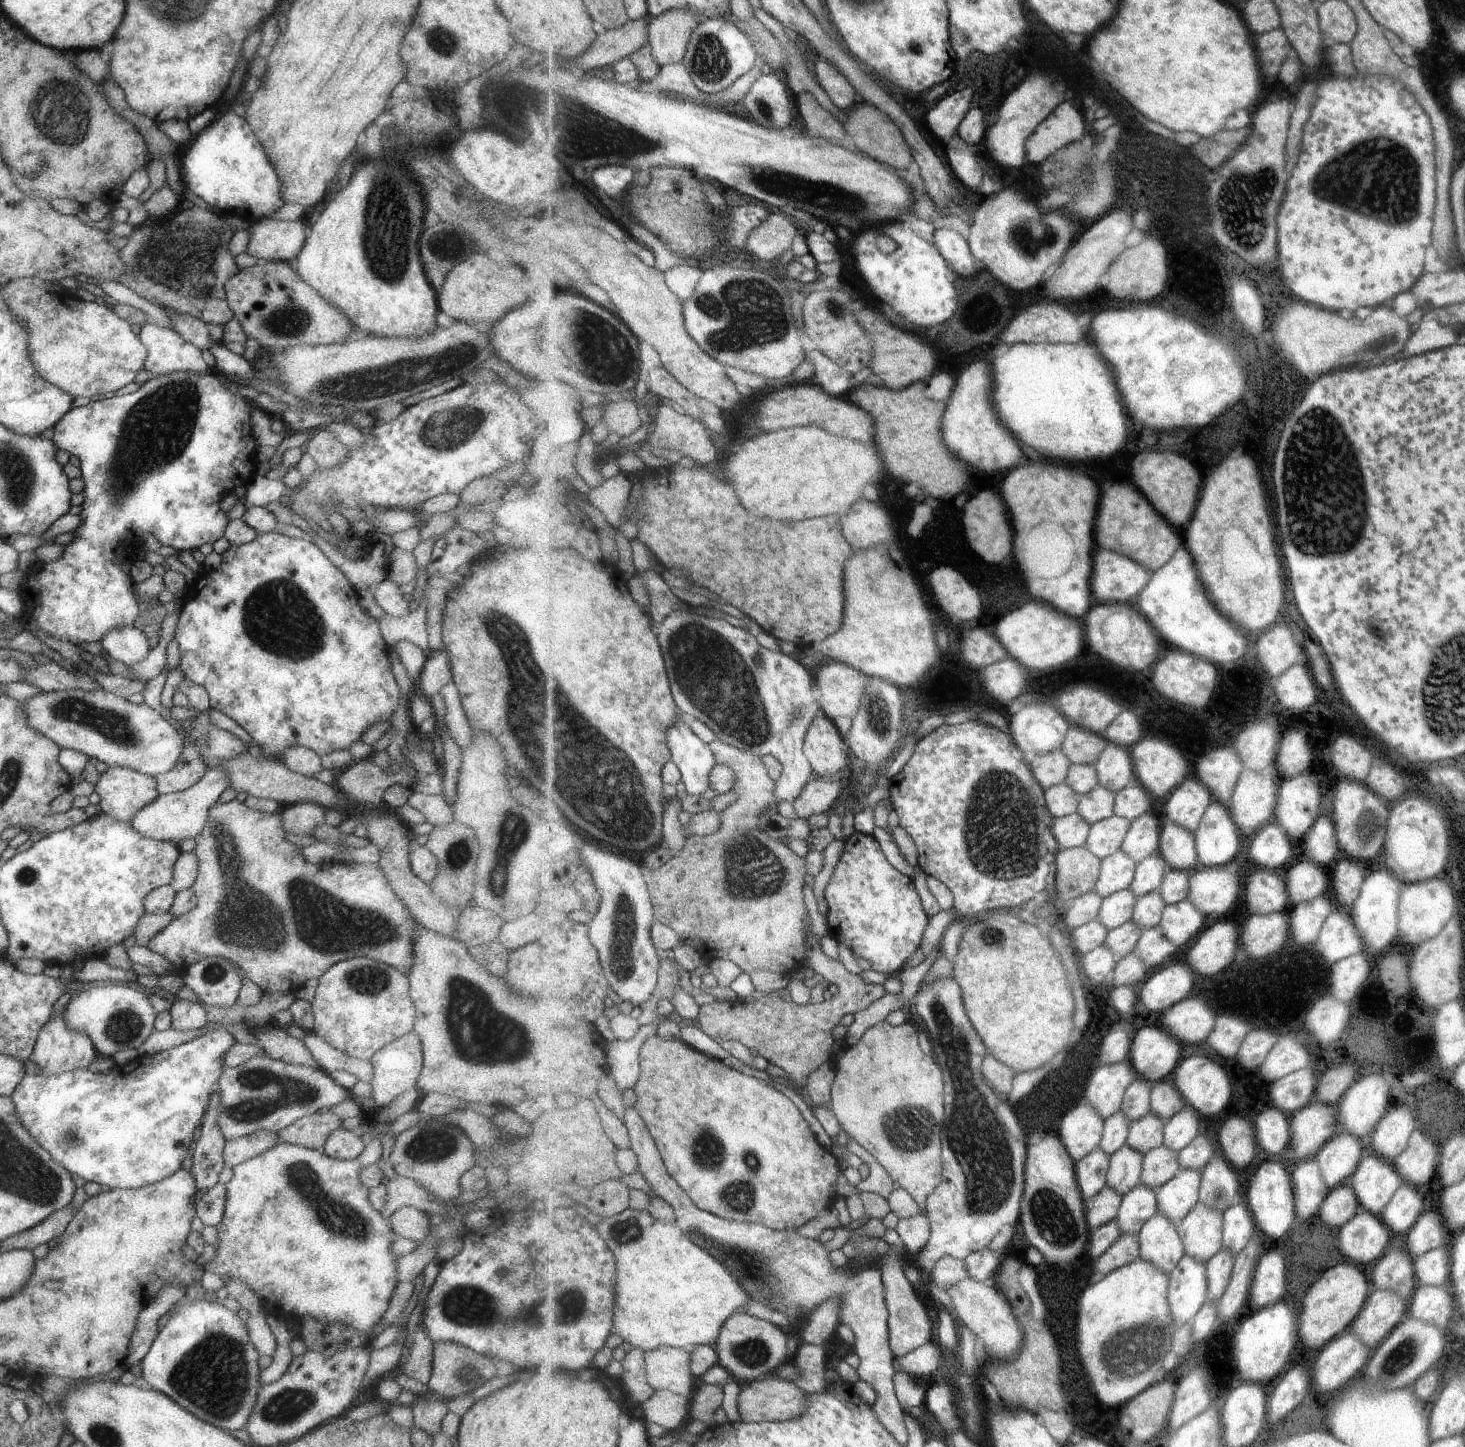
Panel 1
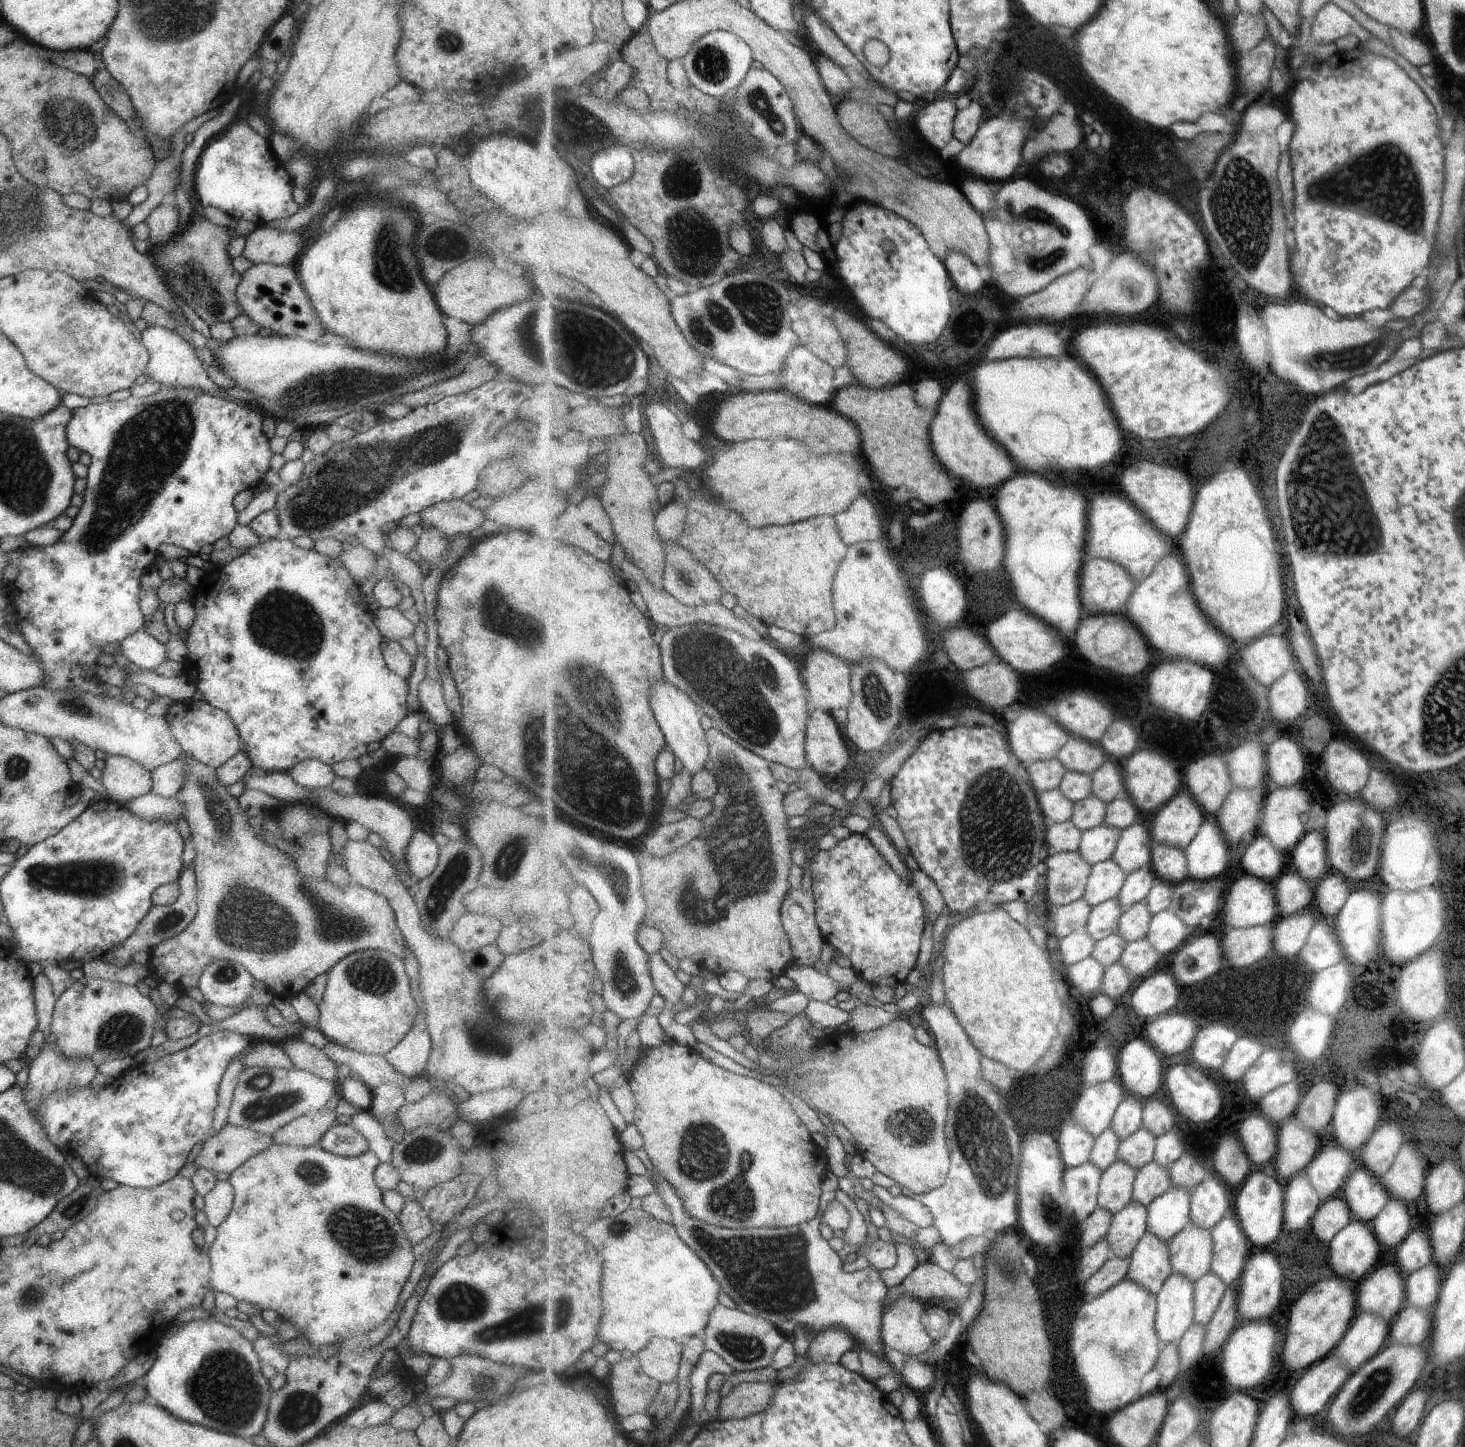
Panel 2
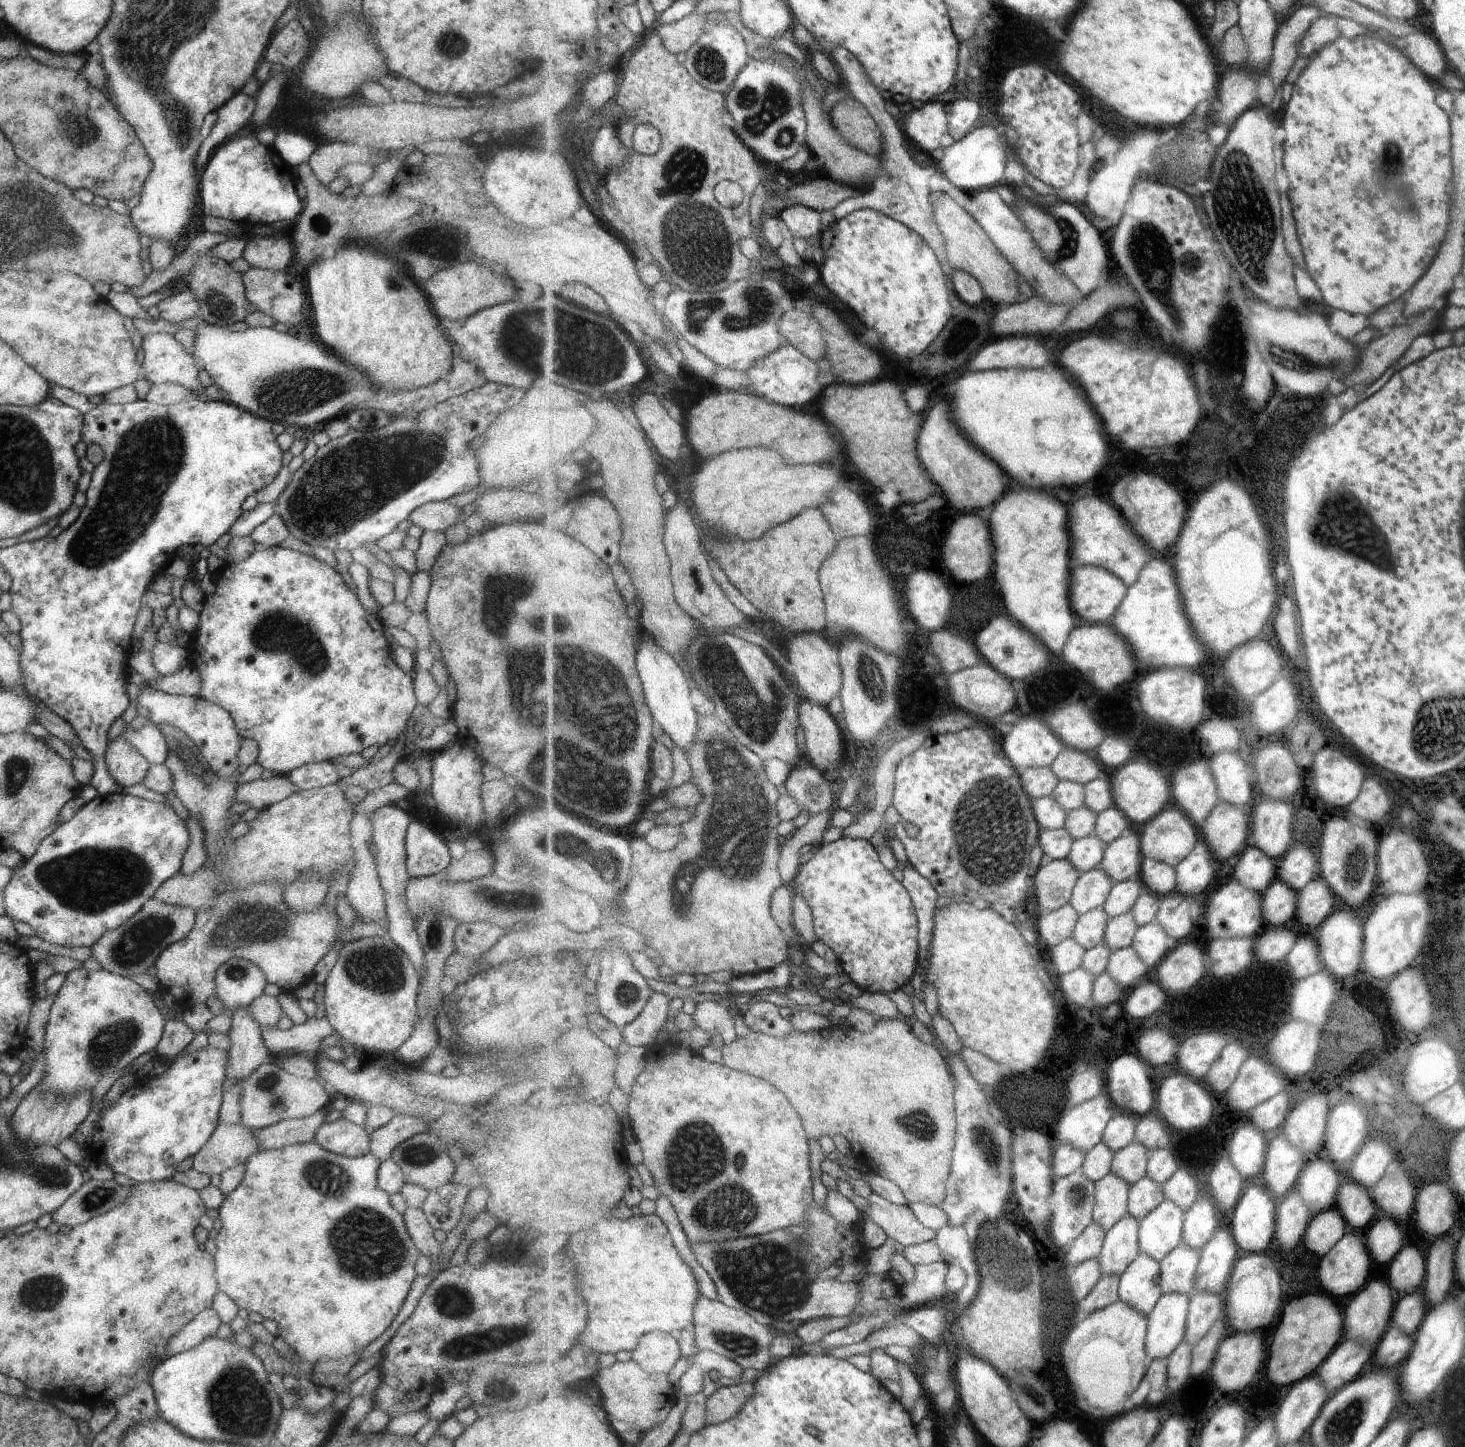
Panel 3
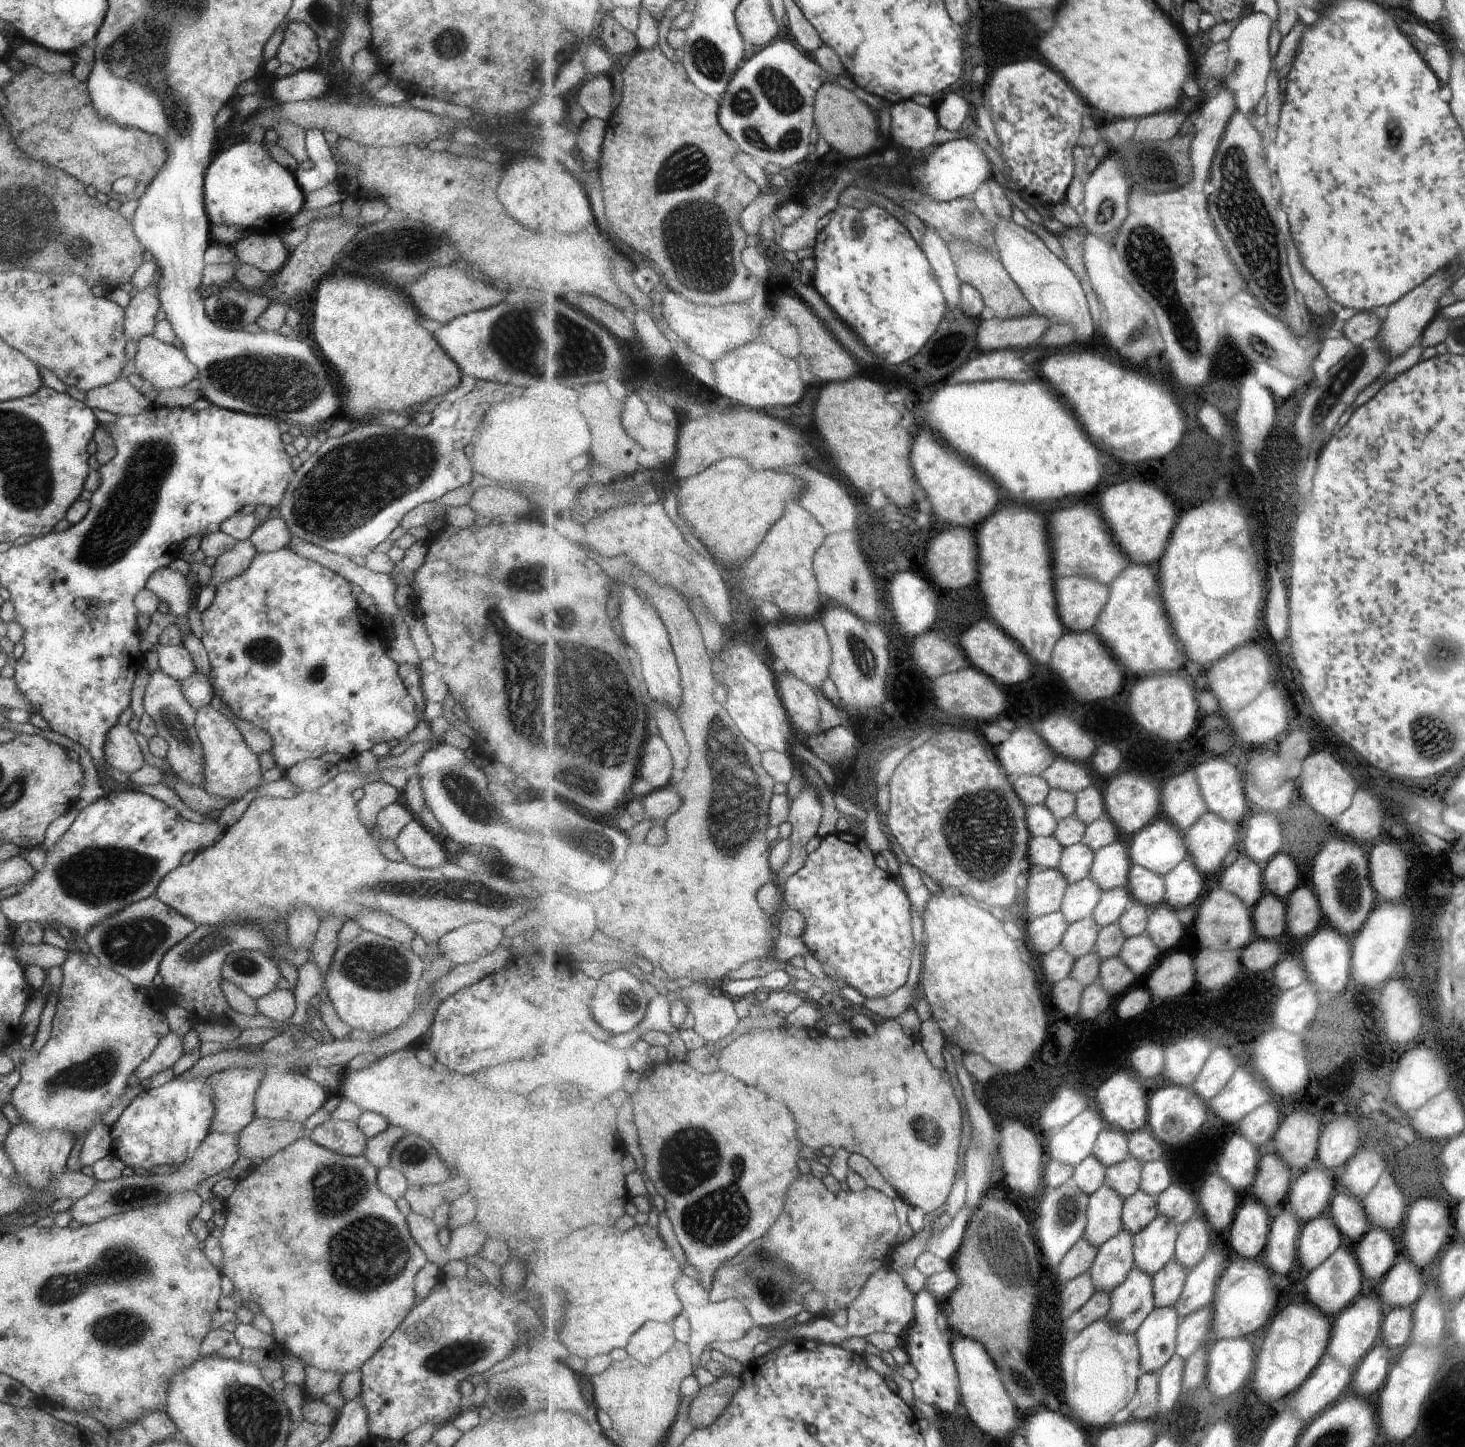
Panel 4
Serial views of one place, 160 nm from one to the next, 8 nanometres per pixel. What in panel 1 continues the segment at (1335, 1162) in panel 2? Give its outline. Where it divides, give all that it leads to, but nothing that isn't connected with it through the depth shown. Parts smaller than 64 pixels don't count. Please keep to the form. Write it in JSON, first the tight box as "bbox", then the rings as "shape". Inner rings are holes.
{"bbox":[1316,1133,1361,1190],"shape":[[[1340,1133],[1319,1150],[1316,1158],[1321,1164],[1327,1186],[1330,1190],[1335,1189],[1335,1184],[1339,1184],[1343,1178],[1354,1175],[1355,1164],[1361,1158],[1359,1140],[1350,1133]]]}

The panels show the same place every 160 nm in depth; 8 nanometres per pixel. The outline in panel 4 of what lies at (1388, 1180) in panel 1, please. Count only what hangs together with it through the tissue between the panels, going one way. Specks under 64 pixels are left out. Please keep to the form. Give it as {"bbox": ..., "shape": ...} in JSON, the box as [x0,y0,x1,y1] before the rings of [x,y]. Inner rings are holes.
{"bbox":[1326,1194,1365,1242],"shape":[[[1335,1194],[1326,1215],[1333,1220],[1335,1228],[1344,1238],[1349,1238],[1351,1242],[1357,1242],[1365,1232],[1365,1212],[1350,1194]]]}

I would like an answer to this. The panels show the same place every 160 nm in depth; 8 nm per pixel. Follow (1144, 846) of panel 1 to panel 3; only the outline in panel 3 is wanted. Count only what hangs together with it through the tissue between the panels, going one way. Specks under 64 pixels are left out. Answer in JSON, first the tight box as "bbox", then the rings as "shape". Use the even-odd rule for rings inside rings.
{"bbox":[1101,834,1142,884],"shape":[[[1137,834],[1123,835],[1106,846],[1106,854],[1103,857],[1101,867],[1117,884],[1134,878],[1142,869],[1142,837]]]}

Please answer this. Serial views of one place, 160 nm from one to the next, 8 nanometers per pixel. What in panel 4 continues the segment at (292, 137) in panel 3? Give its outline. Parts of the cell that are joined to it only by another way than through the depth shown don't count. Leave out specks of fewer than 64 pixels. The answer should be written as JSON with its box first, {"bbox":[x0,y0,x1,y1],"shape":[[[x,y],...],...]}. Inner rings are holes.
{"bbox":[294,129,338,195],"shape":[[[308,129],[305,132],[305,151],[307,157],[312,161],[313,167],[309,170],[296,169],[294,173],[297,186],[304,195],[327,185],[333,180],[338,180],[335,176],[337,164],[330,148],[325,142],[321,130]]]}

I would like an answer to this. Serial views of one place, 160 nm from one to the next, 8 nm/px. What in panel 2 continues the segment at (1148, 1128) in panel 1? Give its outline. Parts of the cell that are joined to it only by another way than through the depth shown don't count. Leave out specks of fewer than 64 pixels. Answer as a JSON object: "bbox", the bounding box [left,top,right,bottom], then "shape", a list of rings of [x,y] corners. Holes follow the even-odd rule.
{"bbox":[1118,1127,1158,1171],"shape":[[[1142,1127],[1122,1142],[1118,1160],[1127,1162],[1139,1171],[1143,1166],[1155,1161],[1158,1137],[1151,1130]]]}

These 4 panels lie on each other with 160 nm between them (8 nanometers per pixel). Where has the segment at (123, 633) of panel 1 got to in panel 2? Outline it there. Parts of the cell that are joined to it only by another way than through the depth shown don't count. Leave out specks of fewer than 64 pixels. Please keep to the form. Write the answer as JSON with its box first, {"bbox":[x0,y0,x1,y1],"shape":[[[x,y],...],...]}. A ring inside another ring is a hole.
{"bbox":[117,626,165,671],"shape":[[[144,626],[133,634],[125,636],[118,643],[117,652],[126,660],[129,660],[139,669],[153,671],[157,664],[161,664],[165,657],[165,648],[156,637],[152,637],[144,630]]]}

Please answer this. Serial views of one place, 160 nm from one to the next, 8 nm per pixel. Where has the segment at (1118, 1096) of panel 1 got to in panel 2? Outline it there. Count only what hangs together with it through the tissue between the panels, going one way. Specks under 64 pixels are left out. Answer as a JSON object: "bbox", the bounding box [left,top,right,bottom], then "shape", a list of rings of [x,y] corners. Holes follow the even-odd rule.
{"bbox":[1073,1075,1127,1138],"shape":[[[1120,1075],[1108,1082],[1099,1082],[1083,1092],[1079,1104],[1073,1108],[1073,1120],[1099,1138],[1112,1126],[1115,1114],[1127,1094]]]}

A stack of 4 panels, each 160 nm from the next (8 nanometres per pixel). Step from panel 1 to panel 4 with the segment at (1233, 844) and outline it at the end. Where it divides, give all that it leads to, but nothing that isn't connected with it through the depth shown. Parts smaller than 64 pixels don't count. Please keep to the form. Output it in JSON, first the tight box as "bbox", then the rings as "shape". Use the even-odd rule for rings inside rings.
{"bbox":[1165,855,1205,909],"shape":[[[1192,855],[1183,860],[1179,867],[1169,872],[1166,878],[1167,898],[1165,902],[1174,908],[1180,909],[1195,904],[1195,900],[1199,900],[1203,886],[1205,886],[1205,876],[1201,874]]]}

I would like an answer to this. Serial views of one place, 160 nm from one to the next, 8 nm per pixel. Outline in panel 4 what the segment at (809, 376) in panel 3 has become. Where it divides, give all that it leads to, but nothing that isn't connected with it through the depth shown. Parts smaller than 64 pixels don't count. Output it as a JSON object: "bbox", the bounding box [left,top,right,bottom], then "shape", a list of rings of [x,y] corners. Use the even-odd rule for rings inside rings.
{"bbox":[713,342,806,410],"shape":[[[751,342],[739,346],[725,354],[721,360],[713,364],[717,374],[717,392],[731,402],[758,410],[777,408],[777,406],[790,406],[798,402],[805,394],[806,385],[801,380],[801,371],[805,363],[782,356],[774,347],[763,342]]]}

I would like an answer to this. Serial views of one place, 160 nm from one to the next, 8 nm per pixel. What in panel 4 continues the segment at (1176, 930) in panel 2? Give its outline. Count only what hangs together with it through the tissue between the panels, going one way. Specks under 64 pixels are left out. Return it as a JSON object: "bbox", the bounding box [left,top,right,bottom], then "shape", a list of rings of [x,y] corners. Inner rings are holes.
{"bbox":[1120,933,1162,978],"shape":[[[1146,933],[1129,937],[1120,958],[1123,958],[1123,962],[1131,966],[1131,970],[1142,978],[1156,966],[1162,953],[1153,936]]]}

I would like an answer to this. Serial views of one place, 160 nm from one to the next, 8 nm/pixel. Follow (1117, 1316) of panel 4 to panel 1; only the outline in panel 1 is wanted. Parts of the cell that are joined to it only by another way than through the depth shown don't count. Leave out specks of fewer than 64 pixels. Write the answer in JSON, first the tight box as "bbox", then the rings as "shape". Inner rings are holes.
{"bbox":[1140,1213,1186,1273],"shape":[[[1158,1213],[1151,1218],[1140,1233],[1141,1256],[1143,1260],[1151,1260],[1159,1268],[1168,1273],[1178,1267],[1179,1262],[1186,1256],[1182,1234],[1178,1224],[1169,1220],[1165,1214]]]}

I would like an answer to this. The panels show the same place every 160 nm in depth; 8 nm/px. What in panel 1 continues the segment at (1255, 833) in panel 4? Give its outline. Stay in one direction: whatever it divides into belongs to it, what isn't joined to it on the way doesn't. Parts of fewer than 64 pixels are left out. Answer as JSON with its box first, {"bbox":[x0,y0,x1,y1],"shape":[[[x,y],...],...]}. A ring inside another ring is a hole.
{"bbox":[1273,775,1321,838],"shape":[[[1305,775],[1300,778],[1283,780],[1281,790],[1279,790],[1278,807],[1275,808],[1275,818],[1273,822],[1277,824],[1291,838],[1303,838],[1311,831],[1315,822],[1320,818],[1321,792],[1315,780],[1305,780]]]}

